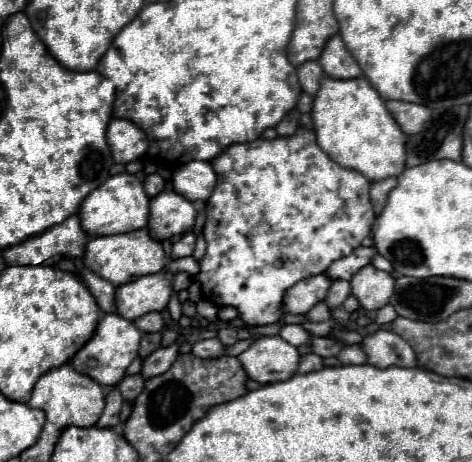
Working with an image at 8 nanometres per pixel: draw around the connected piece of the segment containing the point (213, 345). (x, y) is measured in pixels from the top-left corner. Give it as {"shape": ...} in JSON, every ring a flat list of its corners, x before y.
{"shape":[[205,339,205,341,197,341,191,347,191,353,201,357,201,359,213,359,223,355,223,343,219,339]]}

